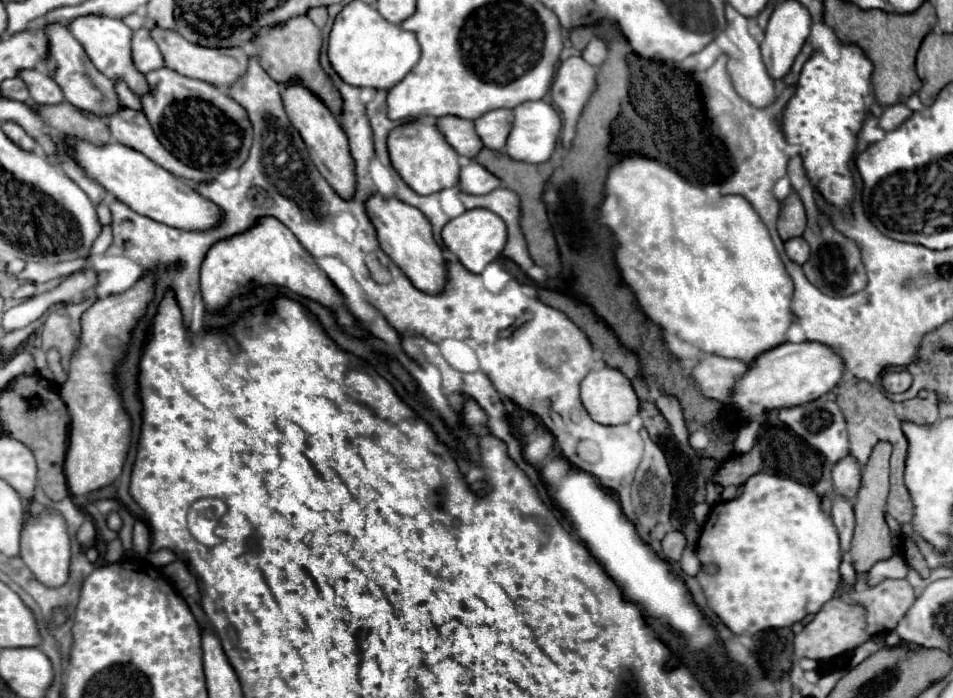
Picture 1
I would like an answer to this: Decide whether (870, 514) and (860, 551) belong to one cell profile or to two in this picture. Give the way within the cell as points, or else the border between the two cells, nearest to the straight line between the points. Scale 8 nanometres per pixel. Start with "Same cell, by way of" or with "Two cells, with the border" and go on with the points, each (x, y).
Same cell, by way of (866, 533)

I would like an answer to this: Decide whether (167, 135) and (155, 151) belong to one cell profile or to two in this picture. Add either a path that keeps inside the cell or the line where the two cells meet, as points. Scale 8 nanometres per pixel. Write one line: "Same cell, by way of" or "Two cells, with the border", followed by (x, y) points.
Two cells, with the border (141, 110), (152, 126), (158, 141), (178, 161), (188, 165), (188, 167), (203, 171), (208, 177)

